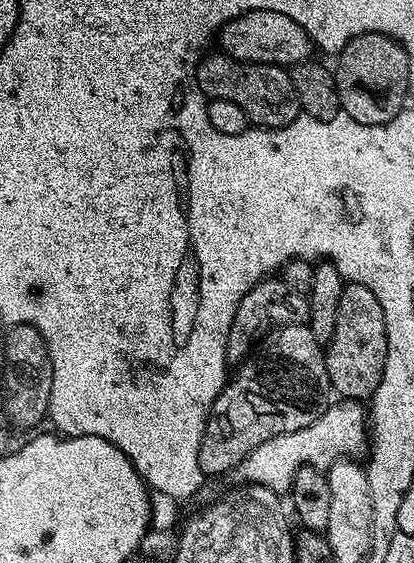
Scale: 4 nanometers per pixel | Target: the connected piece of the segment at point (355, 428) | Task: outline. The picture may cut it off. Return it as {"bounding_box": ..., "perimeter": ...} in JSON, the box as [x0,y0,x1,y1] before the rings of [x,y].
{"bounding_box":[234,400,370,492],"perimeter":[[[336,400],[306,428],[298,428],[289,434],[279,434],[254,448],[236,465],[234,477],[237,483],[265,486],[277,492],[291,491],[292,481],[303,466],[327,471],[340,459],[359,459],[359,454],[369,449],[370,426],[366,421],[366,410],[356,400]]]}

